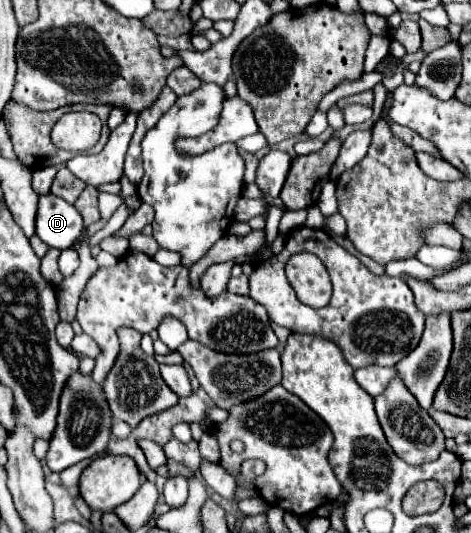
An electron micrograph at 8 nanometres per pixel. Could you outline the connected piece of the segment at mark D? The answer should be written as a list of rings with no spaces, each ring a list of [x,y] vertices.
[[[53,193],[39,197],[35,233],[41,237],[41,241],[45,241],[49,247],[69,249],[73,247],[81,231],[81,215],[71,203],[55,197]]]

